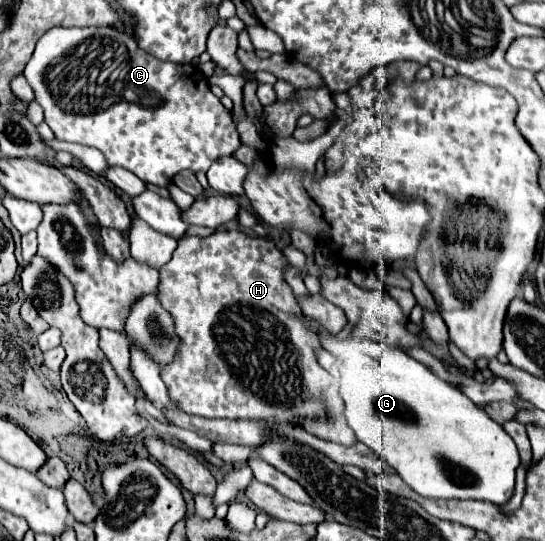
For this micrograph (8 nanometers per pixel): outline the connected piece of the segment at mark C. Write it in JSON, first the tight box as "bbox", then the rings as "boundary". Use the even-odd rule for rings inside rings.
{"bbox":[24,27,240,187],"boundary":[[[56,27],[56,29],[50,29],[48,33],[44,33],[44,37],[40,37],[32,59],[24,67],[24,77],[28,79],[30,87],[34,89],[36,101],[44,109],[44,121],[48,123],[48,127],[54,131],[54,135],[60,141],[94,147],[94,149],[104,153],[104,157],[106,157],[110,167],[120,165],[120,167],[132,171],[134,175],[138,175],[144,183],[152,183],[152,185],[158,185],[158,187],[168,187],[172,183],[174,175],[180,173],[180,171],[186,171],[186,169],[192,171],[192,173],[208,171],[208,167],[216,159],[220,159],[224,155],[230,155],[232,149],[236,149],[236,145],[240,143],[236,125],[230,119],[228,109],[224,109],[220,99],[208,89],[208,79],[194,65],[190,65],[190,63],[182,65],[182,63],[162,63],[162,61],[156,61],[152,55],[140,51],[136,39],[132,39],[130,35],[126,35],[126,33],[122,33],[122,31],[114,29],[114,27]]]}

